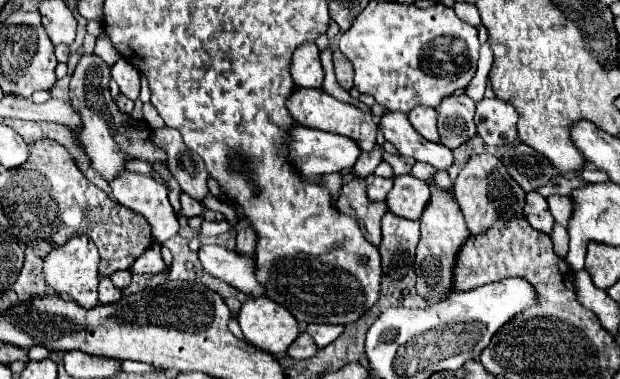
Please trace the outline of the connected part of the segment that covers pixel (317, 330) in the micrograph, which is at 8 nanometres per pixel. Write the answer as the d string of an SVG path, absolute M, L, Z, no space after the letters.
M311 324L307 326L307 332L315 338L317 346L323 348L327 344L331 344L333 340L337 340L343 332L343 326L327 326L327 324Z

